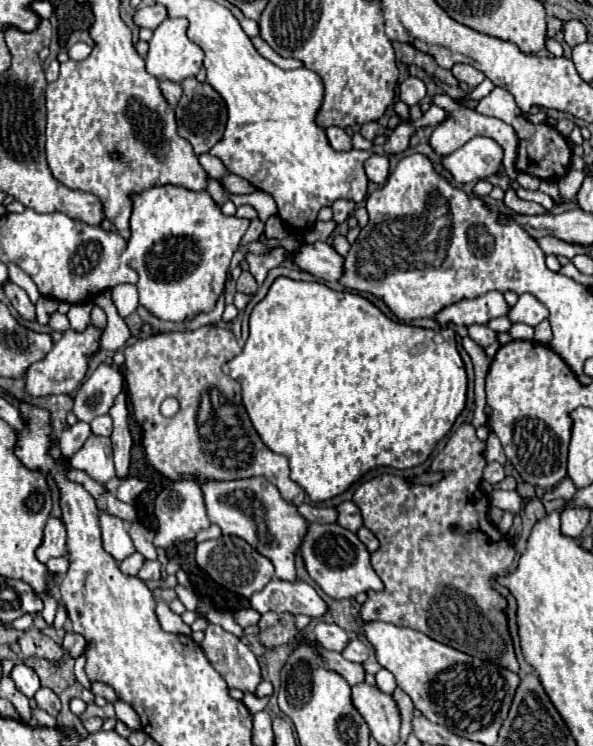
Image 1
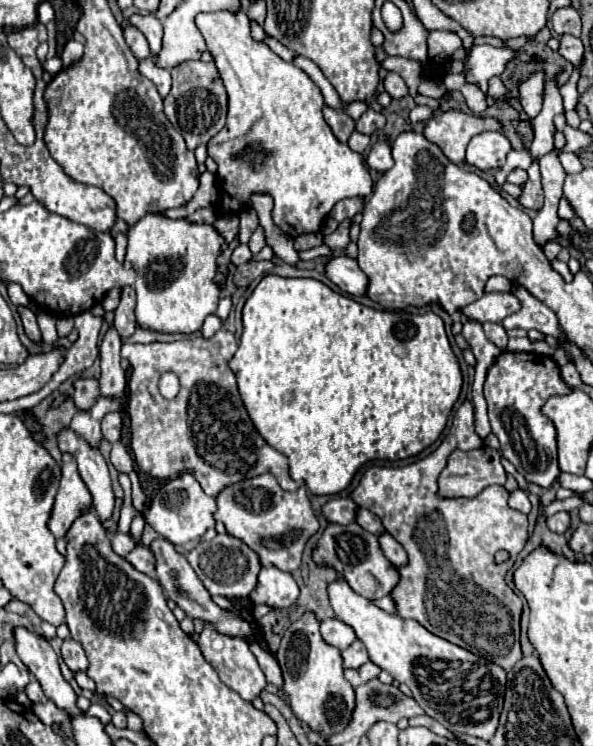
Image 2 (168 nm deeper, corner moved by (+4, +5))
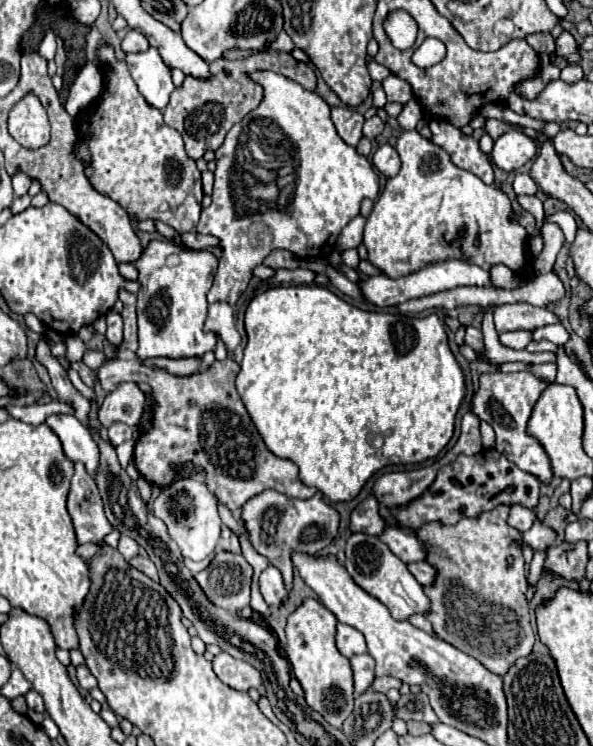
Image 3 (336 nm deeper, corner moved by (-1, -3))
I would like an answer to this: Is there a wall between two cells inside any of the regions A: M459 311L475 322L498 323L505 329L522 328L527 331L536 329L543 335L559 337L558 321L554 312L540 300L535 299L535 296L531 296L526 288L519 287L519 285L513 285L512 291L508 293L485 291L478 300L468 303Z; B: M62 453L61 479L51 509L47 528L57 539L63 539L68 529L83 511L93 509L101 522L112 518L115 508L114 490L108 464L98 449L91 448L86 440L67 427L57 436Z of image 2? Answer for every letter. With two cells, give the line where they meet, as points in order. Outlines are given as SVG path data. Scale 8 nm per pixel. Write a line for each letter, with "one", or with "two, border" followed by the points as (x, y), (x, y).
A: two, border (511, 292), (518, 300), (519, 308), (508, 315), (501, 323)
B: two, border (63, 453), (68, 451), (74, 457), (77, 473), (89, 491), (91, 508)

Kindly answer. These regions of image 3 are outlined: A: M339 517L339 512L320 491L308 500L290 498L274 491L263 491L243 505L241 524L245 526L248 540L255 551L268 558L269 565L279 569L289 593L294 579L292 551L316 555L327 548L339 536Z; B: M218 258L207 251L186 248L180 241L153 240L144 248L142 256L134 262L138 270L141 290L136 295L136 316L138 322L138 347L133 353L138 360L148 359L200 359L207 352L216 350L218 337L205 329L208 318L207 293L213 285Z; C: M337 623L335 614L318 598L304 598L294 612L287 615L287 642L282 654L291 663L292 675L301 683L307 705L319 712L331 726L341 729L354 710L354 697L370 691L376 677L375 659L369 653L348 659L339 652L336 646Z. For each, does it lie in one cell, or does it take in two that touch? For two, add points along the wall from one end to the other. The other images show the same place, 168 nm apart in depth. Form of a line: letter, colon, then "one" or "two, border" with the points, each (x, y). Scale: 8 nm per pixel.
A: one
B: one
C: two, border (350, 659), (353, 693), (355, 695)

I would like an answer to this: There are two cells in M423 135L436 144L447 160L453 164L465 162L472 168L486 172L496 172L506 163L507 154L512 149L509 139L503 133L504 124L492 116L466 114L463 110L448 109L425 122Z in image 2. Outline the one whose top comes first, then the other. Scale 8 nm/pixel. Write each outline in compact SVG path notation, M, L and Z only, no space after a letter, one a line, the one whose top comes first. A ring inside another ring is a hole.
M448 109L425 122L423 135L436 144L453 164L465 162L470 139L485 131L504 132L504 124L492 116L466 114L463 110Z
M485 131L475 134L466 147L465 164L486 172L496 172L506 163L507 154L512 149L509 139L503 132Z

